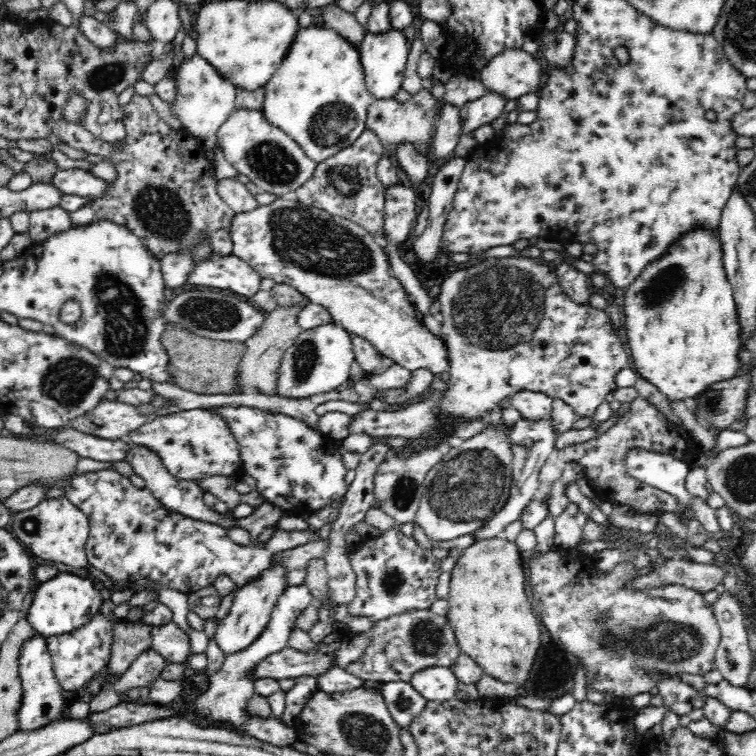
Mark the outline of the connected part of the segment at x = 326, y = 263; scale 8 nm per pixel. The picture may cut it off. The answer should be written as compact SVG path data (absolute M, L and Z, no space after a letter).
M278 196L271 204L260 205L250 212L236 213L228 226L228 233L232 237L232 255L246 261L261 278L272 278L276 283L290 283L290 286L296 287L309 303L326 308L333 323L341 325L348 333L368 340L382 357L390 358L394 364L411 372L426 368L434 375L442 375L450 366L444 340L431 334L418 321L418 310L409 301L400 281L392 275L388 253L381 241L358 223Z

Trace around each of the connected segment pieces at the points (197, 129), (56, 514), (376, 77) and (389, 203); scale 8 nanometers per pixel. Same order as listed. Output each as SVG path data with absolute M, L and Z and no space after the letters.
M198 54L189 59L179 58L173 72L177 98L176 101L169 103L170 109L178 115L184 129L193 137L200 139L207 150L214 150L217 130L236 110L237 87L222 77L214 66Z
M66 497L42 500L34 508L17 512L9 529L33 556L68 564L74 571L82 573L88 566L86 542L90 534L90 519Z
M396 29L385 33L366 33L362 44L358 47L361 56L361 63L364 69L366 87L377 100L392 100L402 89L406 60L408 60L408 40L403 31Z
M407 183L396 184L385 190L383 230L386 238L399 245L406 242L412 234L416 222L416 195Z

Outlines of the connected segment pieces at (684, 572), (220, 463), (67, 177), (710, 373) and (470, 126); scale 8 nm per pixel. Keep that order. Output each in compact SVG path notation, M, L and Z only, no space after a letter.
M673 558L660 565L653 573L638 576L634 581L628 582L628 587L647 589L665 584L678 584L705 593L714 590L724 578L726 572L721 566Z
M208 409L183 410L153 416L147 424L126 435L130 444L146 446L156 451L170 474L182 480L198 482L206 476L239 476L243 470L241 450L228 424L220 415Z
M67 168L59 170L50 178L50 185L54 185L64 195L87 197L91 200L100 198L108 192L108 181L96 177L92 171L82 168Z
M697 226L681 234L660 258L645 266L626 290L624 318L634 371L638 377L657 386L669 402L697 397L715 382L734 378L740 372L742 325L723 265L722 245L717 230Z
M487 93L460 107L463 134L472 134L482 124L489 124L496 118L504 116L504 105L508 99L495 93Z

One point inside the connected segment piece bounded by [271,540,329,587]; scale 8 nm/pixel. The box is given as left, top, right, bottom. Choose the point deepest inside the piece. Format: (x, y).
(295, 560)

